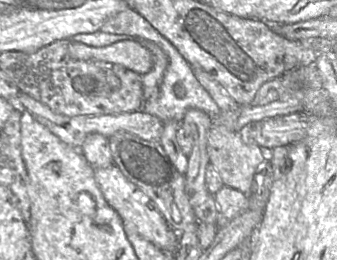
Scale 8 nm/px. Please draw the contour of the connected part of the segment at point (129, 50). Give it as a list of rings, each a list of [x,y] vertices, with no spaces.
[[[119,41],[104,47],[92,47],[79,42],[71,42],[69,55],[79,61],[101,61],[121,65],[140,75],[148,73],[152,66],[152,54],[134,41]]]

